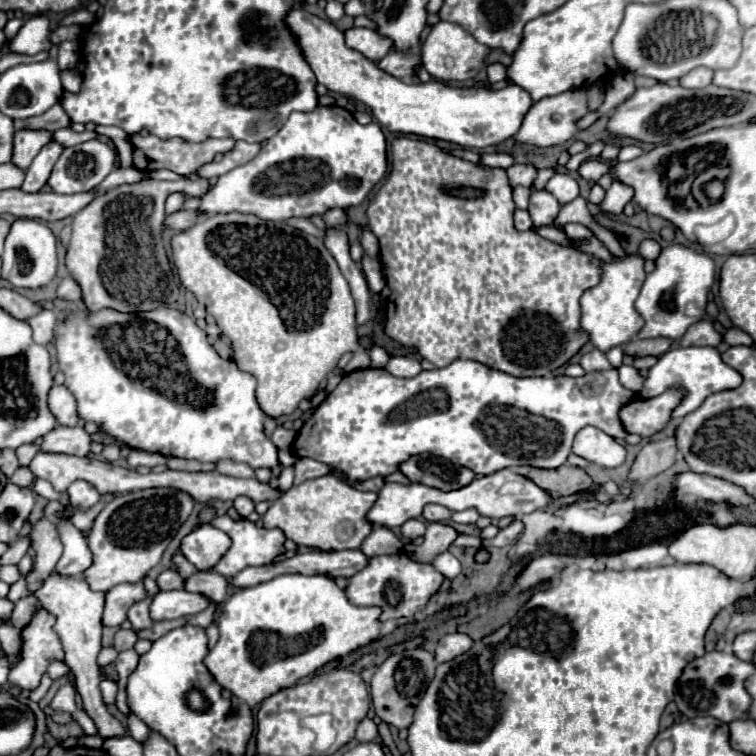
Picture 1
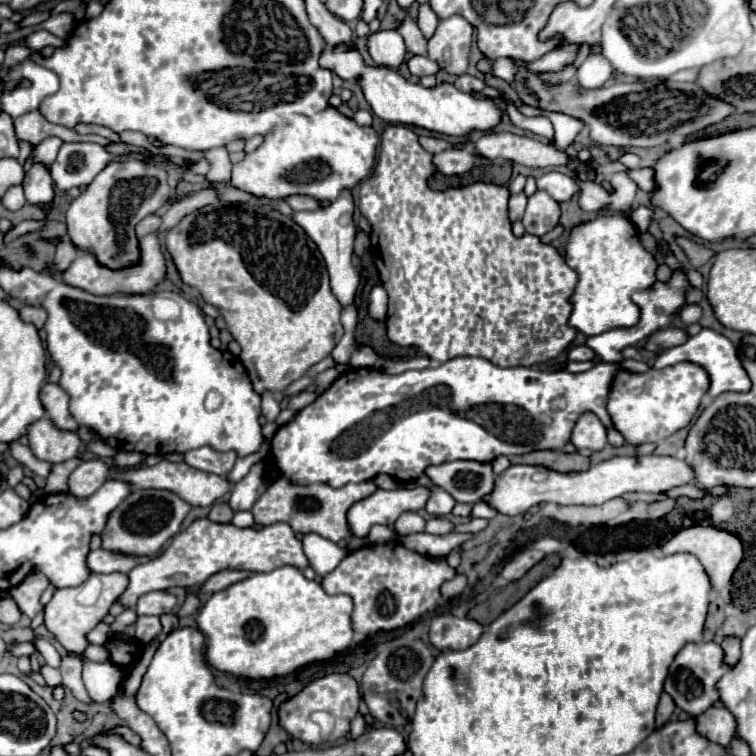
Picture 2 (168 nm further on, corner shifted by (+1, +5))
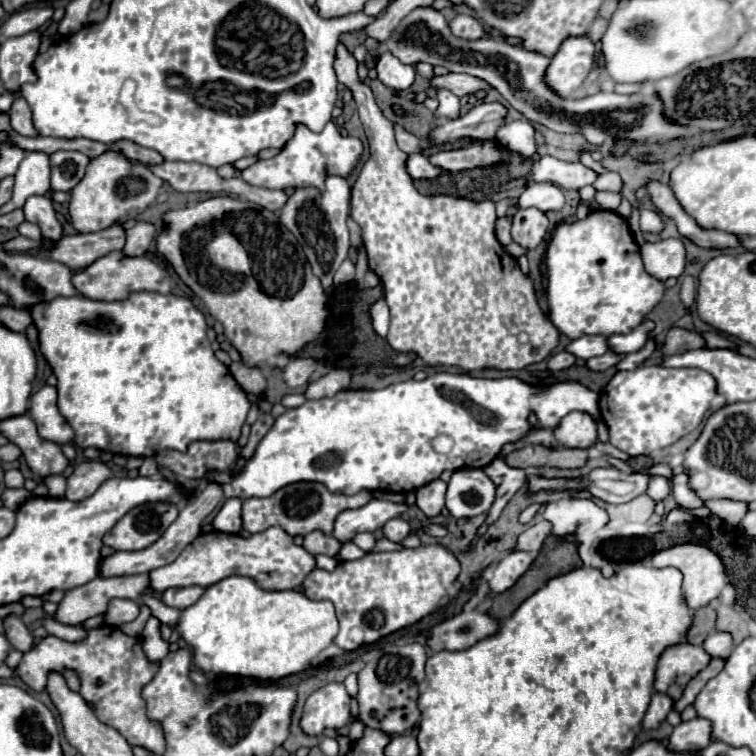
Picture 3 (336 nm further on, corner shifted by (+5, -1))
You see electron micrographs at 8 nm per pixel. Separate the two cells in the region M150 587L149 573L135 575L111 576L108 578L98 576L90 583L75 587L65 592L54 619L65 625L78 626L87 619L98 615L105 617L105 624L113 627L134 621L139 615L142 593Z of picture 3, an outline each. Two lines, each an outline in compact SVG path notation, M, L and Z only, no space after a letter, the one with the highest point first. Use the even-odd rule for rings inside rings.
M140 573L135 575L111 576L108 578L98 576L90 583L75 587L65 592L63 599L59 602L59 607L54 614L54 619L65 623L65 625L78 626L87 619L98 615L104 615L108 604L113 599L138 600L142 593L150 587L149 573Z
M113 599L105 610L105 624L113 627L134 621L139 615L141 601L128 599Z

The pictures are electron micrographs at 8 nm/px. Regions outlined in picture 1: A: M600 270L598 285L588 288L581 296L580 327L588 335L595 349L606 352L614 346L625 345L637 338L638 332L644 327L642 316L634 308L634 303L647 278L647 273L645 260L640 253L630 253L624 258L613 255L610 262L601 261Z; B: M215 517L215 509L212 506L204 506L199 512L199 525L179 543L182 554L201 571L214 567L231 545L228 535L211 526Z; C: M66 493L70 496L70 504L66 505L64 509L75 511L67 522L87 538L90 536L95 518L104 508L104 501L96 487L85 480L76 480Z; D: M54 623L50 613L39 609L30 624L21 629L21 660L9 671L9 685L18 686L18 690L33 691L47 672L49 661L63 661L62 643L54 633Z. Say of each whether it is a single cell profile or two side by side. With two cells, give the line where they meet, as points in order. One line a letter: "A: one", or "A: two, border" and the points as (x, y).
A: one
B: one
C: two, border (102, 500), (99, 500), (85, 510), (75, 509), (70, 504)
D: one

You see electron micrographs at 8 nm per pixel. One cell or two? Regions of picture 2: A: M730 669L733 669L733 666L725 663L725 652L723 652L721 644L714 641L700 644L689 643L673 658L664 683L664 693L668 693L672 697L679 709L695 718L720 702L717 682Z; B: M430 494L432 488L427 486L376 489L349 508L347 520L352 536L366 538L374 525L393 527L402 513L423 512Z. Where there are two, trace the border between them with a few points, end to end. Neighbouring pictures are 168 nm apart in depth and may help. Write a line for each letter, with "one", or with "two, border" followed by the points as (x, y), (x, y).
A: one
B: one

